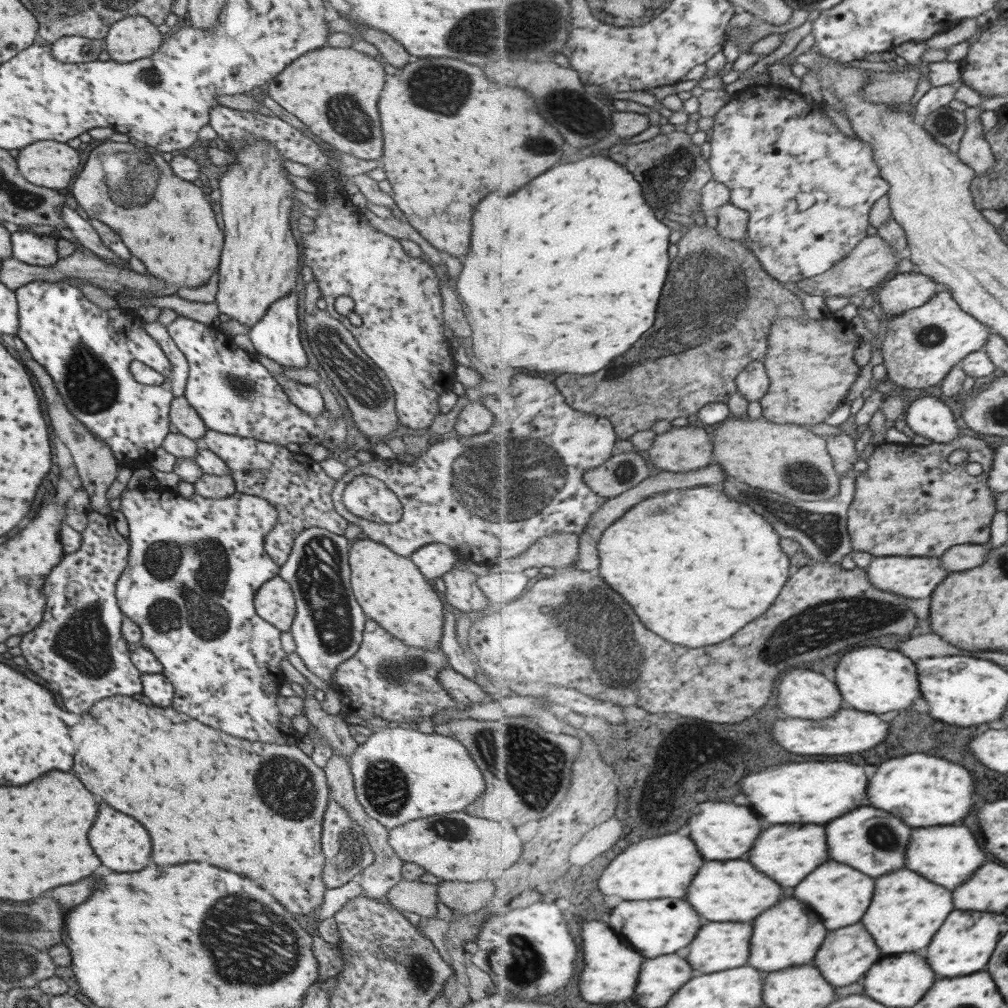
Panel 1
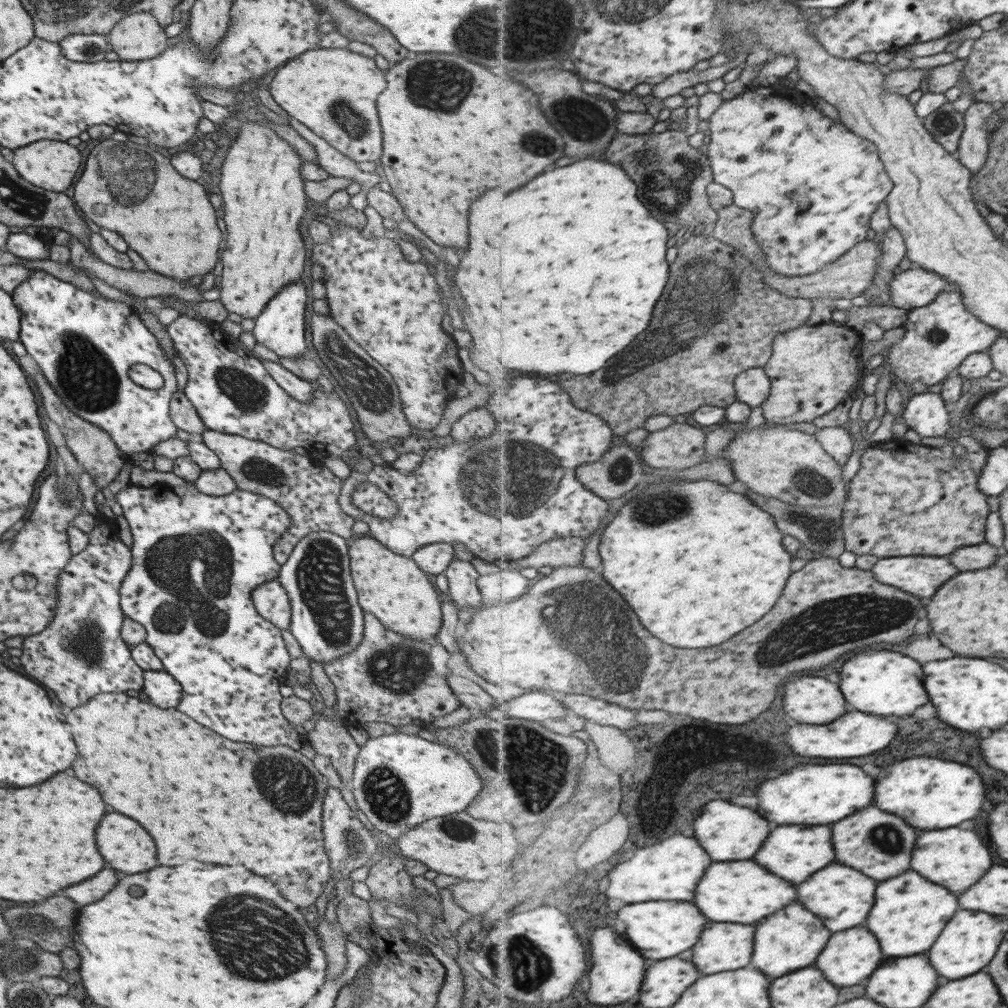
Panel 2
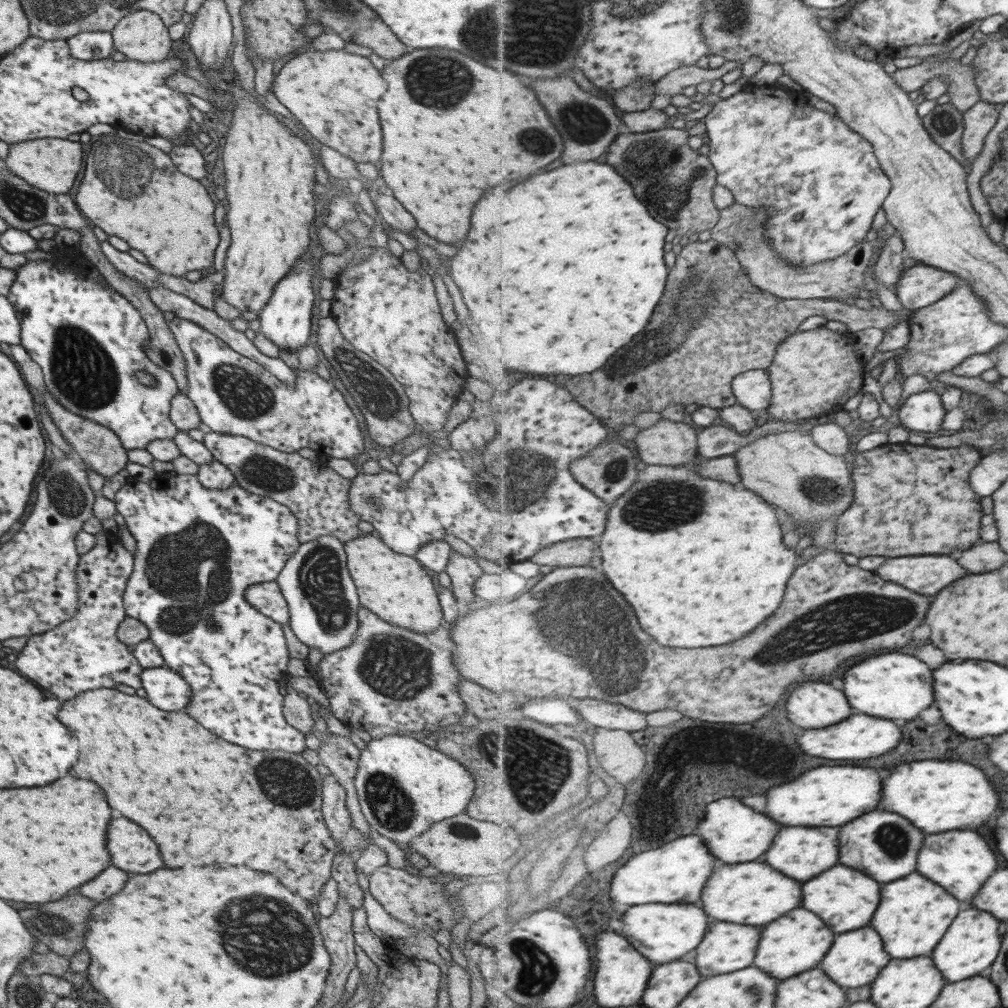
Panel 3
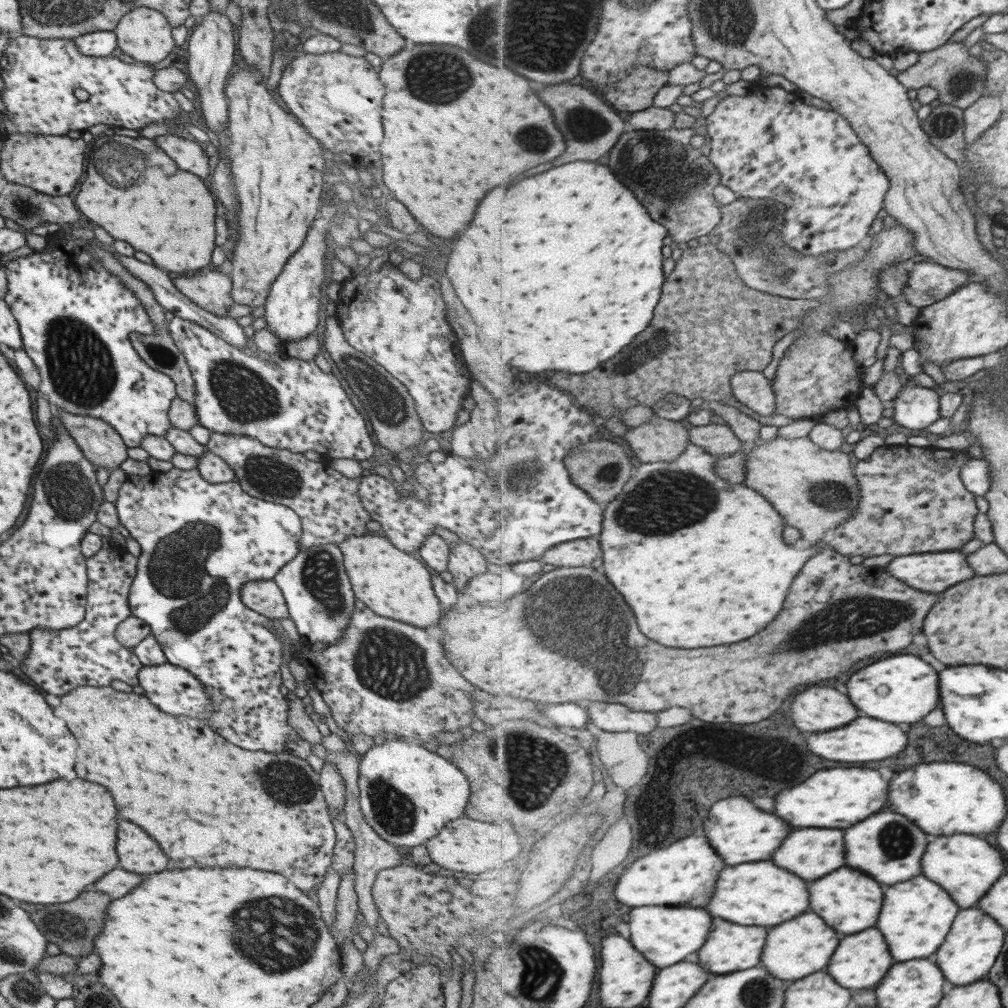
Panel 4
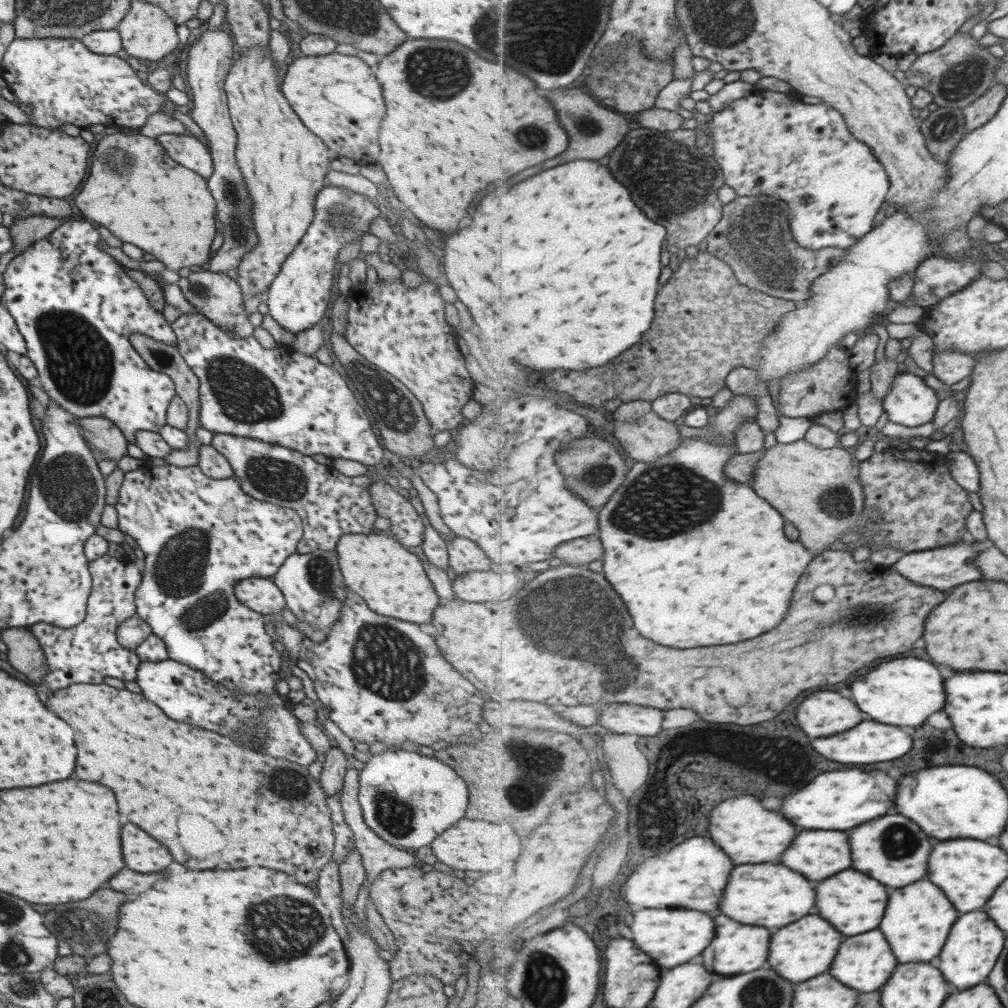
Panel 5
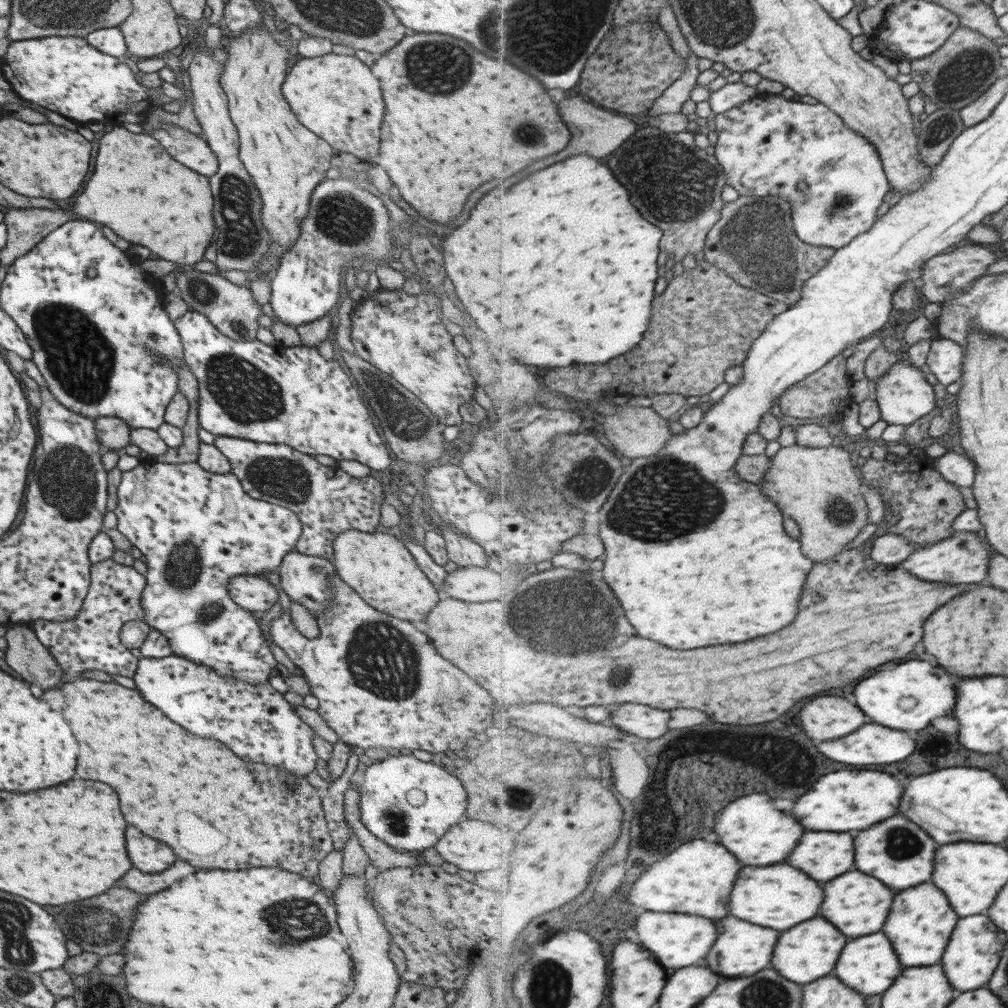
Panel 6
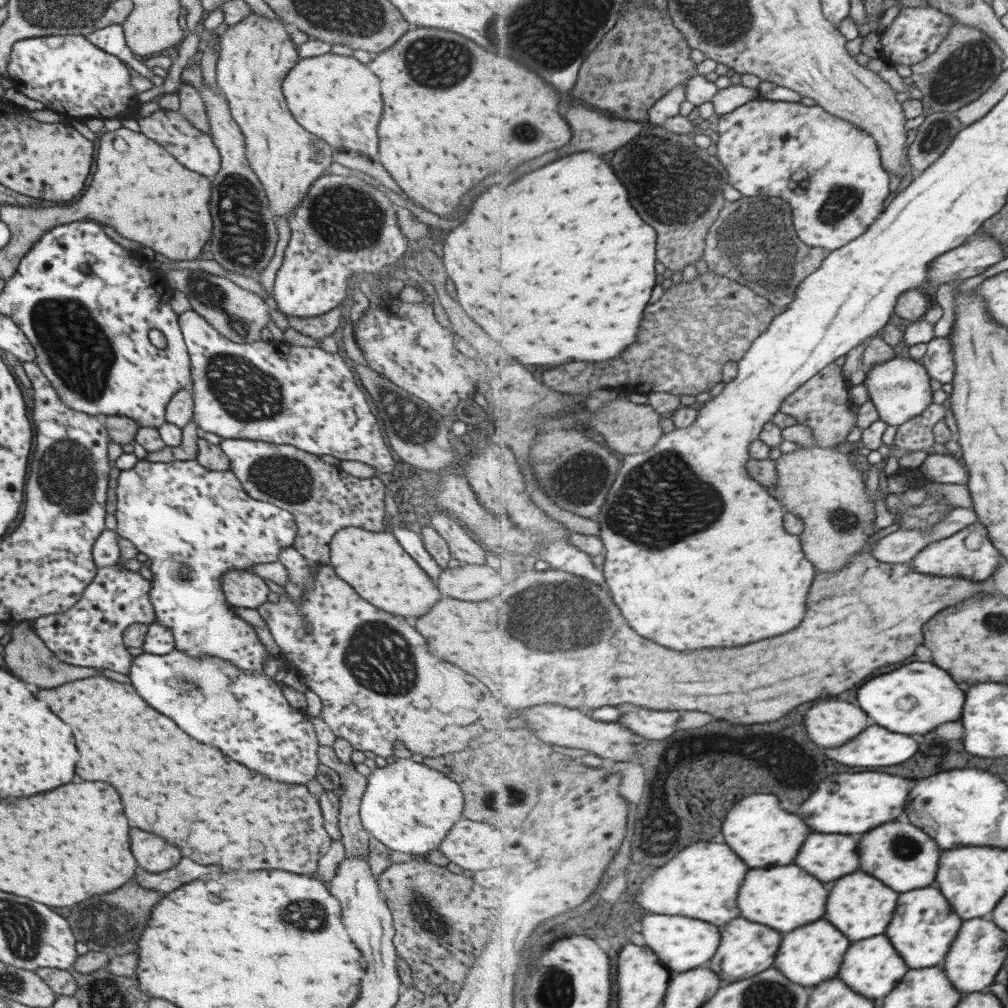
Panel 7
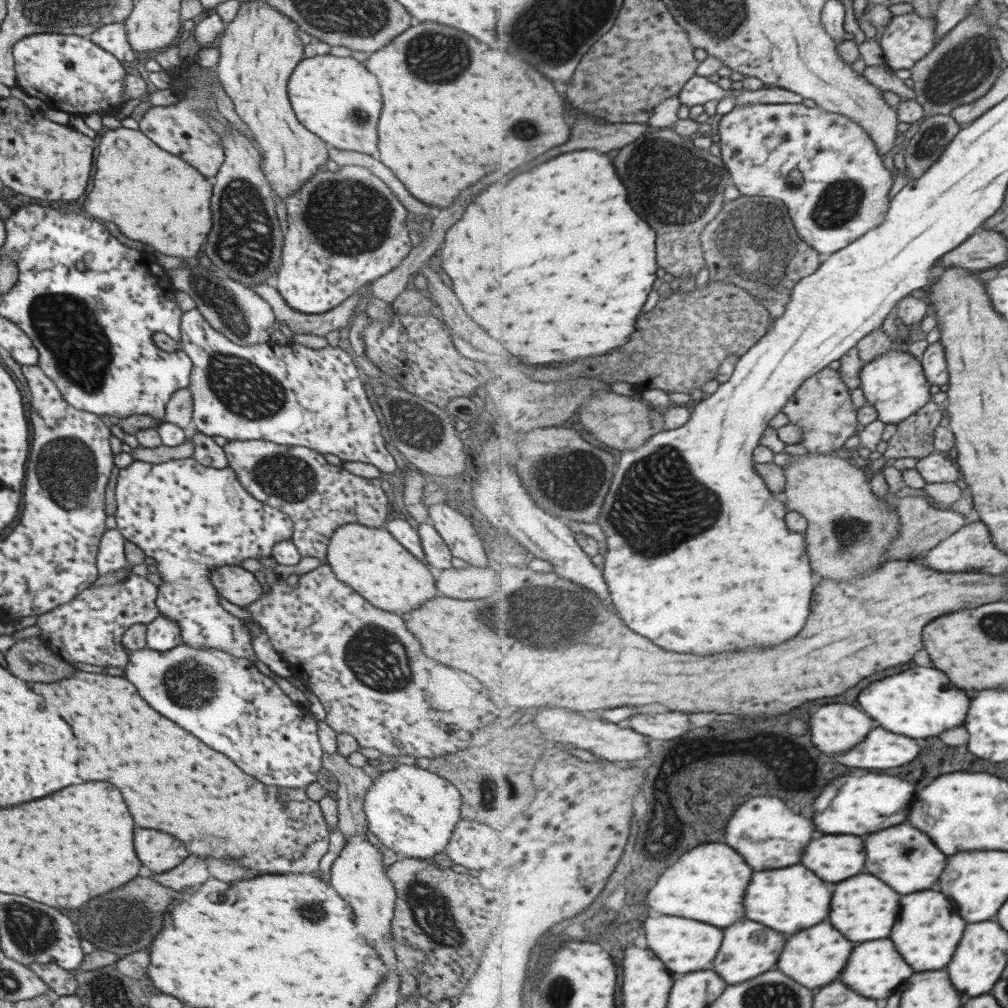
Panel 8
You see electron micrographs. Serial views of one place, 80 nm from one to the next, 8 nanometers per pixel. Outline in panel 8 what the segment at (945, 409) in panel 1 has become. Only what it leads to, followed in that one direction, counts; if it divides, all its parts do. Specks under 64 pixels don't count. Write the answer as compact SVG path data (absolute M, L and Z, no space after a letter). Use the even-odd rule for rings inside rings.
M892 350L874 358L860 370L861 388L878 412L881 422L898 425L913 416L931 400L931 383L925 376L920 358L910 353Z

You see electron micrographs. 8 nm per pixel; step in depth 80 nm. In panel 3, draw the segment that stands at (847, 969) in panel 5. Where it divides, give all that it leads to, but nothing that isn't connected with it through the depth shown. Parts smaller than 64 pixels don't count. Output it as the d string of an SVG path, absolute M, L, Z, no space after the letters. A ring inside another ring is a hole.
M869 926L865 930L855 930L855 932L841 934L837 938L837 942L833 944L831 954L827 954L827 958L821 966L839 986L859 988L859 986L871 984L889 962L891 962L891 956L885 952L885 946L883 946L883 940L879 936L879 932L875 932Z

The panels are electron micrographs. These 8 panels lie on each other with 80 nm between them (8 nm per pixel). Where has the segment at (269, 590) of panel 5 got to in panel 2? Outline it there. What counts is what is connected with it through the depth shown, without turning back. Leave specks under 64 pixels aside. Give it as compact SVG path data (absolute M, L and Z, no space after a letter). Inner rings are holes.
M265 581L250 592L254 609L269 622L281 630L290 623L290 604L282 586L277 582Z

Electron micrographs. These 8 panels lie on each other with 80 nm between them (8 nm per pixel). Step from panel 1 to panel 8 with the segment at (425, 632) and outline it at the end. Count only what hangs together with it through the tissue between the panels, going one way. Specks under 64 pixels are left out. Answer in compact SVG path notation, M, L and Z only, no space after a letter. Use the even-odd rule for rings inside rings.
M347 524L335 529L326 547L325 564L339 582L351 586L373 606L387 612L409 612L421 602L436 596L436 588L424 564L399 546L382 528Z

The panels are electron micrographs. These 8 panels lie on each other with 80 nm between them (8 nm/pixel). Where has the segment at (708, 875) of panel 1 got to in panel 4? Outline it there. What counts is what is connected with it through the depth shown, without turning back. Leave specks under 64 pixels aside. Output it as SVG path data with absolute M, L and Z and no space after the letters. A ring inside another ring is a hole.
M745 862L741 866L725 868L721 882L717 884L717 898L713 898L713 902L709 904L709 912L719 918L729 918L731 922L741 922L743 926L777 926L807 912L809 904L809 886L797 874L775 866L773 862Z

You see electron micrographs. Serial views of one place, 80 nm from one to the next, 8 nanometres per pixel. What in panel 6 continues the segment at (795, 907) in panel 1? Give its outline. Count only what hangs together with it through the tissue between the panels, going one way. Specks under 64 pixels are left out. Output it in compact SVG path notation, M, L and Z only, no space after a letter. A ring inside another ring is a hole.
M813 918L813 922L803 922L801 926L781 934L781 946L777 946L777 954L773 956L773 968L781 970L785 978L797 984L811 984L835 970L845 944L847 936L841 934L829 920Z

